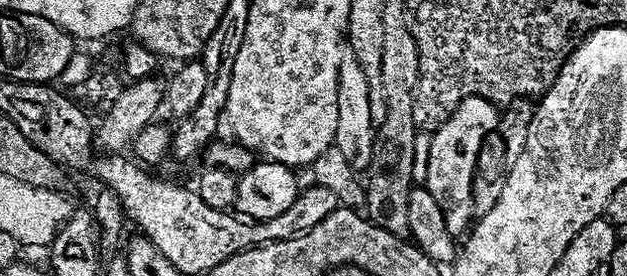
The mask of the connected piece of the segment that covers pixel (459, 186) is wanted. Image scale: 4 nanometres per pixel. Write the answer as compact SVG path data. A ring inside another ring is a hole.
M468 97L460 102L446 124L433 133L424 186L440 206L449 232L455 238L463 237L469 231L475 217L473 176L476 174L477 160L485 149L488 137L491 137L499 126L499 115L495 103L482 97Z

